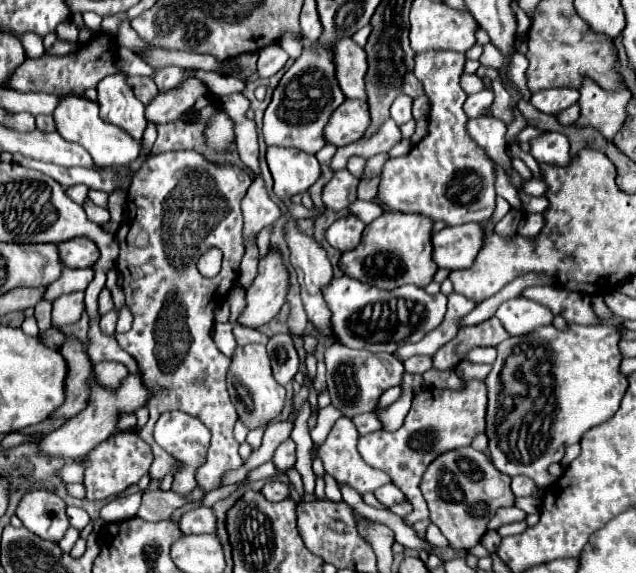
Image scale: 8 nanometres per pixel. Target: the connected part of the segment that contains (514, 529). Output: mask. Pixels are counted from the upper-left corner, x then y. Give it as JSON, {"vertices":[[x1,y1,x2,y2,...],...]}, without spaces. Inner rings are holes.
{"vertices":[[525,520,521,522,509,523,509,525,503,525,497,533,501,535,501,537,507,537,507,535,519,535,519,533,523,533,527,529,527,523]]}

